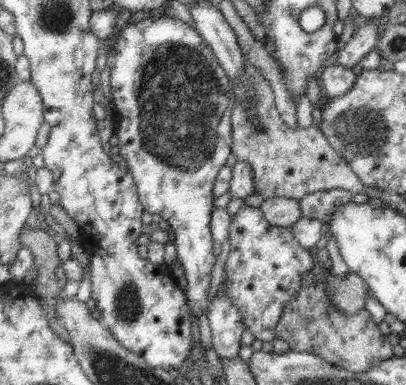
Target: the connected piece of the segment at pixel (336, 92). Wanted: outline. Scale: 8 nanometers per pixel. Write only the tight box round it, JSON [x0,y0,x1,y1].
[318,61,357,98]

